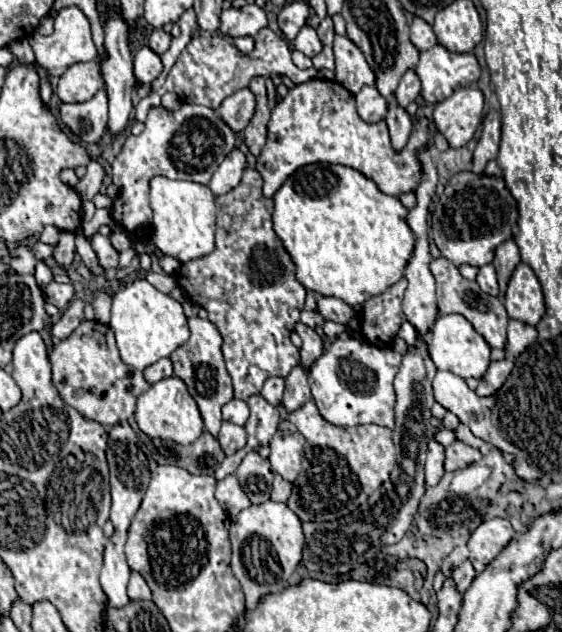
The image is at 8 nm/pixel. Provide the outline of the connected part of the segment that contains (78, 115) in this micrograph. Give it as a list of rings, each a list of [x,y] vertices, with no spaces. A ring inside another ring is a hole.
[[[99,90],[83,104],[61,104],[61,122],[83,142],[99,142],[107,128],[107,92]]]

